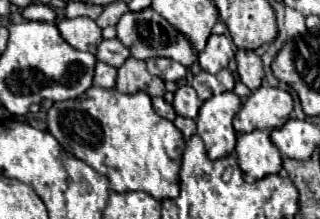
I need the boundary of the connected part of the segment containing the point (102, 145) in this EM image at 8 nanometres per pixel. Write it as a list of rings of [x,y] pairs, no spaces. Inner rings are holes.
[[[92,86],[80,98],[54,102],[46,116],[48,132],[60,146],[104,174],[114,192],[142,190],[156,200],[178,196],[184,136],[170,120],[160,118],[154,112],[150,96],[142,90],[120,94],[116,88],[104,90]]]

